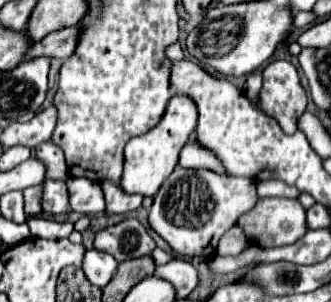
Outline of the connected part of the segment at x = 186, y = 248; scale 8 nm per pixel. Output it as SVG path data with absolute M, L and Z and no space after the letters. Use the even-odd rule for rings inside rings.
M177 167L161 185L149 211L149 227L177 255L211 257L215 255L219 237L231 229L237 217L257 203L257 191L237 191L237 177L213 175L205 169Z

